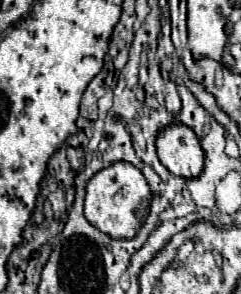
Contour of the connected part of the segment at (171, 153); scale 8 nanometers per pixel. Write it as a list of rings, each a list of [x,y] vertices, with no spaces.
[[[177,122],[157,136],[157,154],[161,164],[175,176],[191,180],[203,172],[205,152],[191,128]]]

